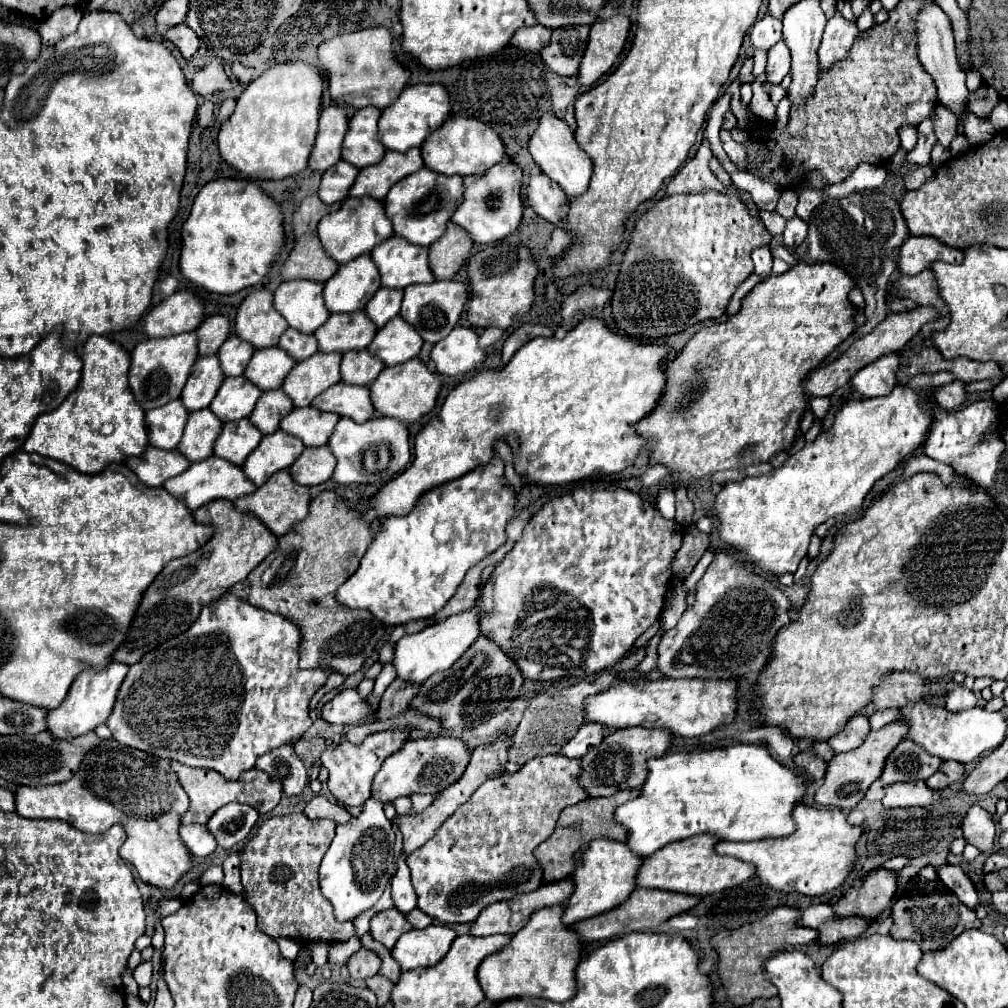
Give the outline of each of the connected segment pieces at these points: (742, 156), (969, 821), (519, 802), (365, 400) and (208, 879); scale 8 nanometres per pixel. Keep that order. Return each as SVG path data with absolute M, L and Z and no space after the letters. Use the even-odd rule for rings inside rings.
M721 129L720 131L720 139L723 149L729 159L732 160L731 162L737 165L740 169L744 169L747 161L744 146L733 141L730 131L725 129Z
M973 807L961 825L965 841L975 845L983 853L995 851L995 823L981 807Z
M545 755L525 763L517 773L487 779L471 799L459 805L439 831L407 859L411 883L417 893L417 907L441 923L471 923L485 907L539 889L543 885L543 869L533 851L555 831L557 817L565 807L587 799L587 791L579 785L579 769L579 759Z
M337 383L313 399L313 405L323 411L339 413L341 417L351 417L357 423L365 423L373 417L375 407L369 397L369 387Z
M209 867L203 877L199 879L201 885L209 885L209 883L223 883L223 867Z

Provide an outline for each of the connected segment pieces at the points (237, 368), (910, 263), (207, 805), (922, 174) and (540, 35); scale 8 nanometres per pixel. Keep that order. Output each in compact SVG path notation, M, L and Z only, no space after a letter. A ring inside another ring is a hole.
M233 335L221 345L217 357L221 361L223 373L227 377L237 377L237 375L243 375L247 361L251 361L253 353L255 353L255 347L249 345L249 341L243 341Z
M907 237L905 243L899 247L899 271L903 275L915 275L931 267L933 261L945 263L961 263L963 251L943 245L935 241L935 237Z
M171 761L171 767L175 769L183 789L187 791L187 795L191 799L191 809L181 819L183 825L189 825L189 823L205 825L211 819L211 815L229 801L239 801L239 803L251 805L253 809L259 809L259 813L263 815L263 813L269 813L281 799L279 781L273 781L265 771L259 771L259 769L245 771L237 781L223 781L223 777L211 769L195 769L195 767L187 767L179 761Z
M915 165L915 171L911 171L911 173L905 177L903 183L905 183L907 189L919 189L919 185L925 181L925 177L931 177L933 173L934 170L928 165Z
M533 25L533 27L521 27L513 35L511 45L525 51L541 51L543 47L549 45L549 39L551 39L551 29L543 25Z

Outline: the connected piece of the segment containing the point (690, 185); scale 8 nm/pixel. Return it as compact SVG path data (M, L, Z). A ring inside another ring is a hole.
M703 141L701 147L697 149L695 157L689 159L689 163L685 163L681 167L681 171L669 181L667 195L691 193L691 191L703 191L703 189L715 189L721 193L729 193L729 189L709 169L711 157L713 157L713 153L709 149L709 143Z

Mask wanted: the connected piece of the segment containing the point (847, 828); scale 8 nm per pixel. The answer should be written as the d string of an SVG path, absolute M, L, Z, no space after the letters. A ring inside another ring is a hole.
M797 805L795 811L797 831L789 837L767 837L763 841L721 841L717 845L719 855L737 857L757 867L757 877L779 891L803 893L803 895L825 895L849 877L857 863L855 843L859 841L863 827L851 825L841 809L807 807Z

